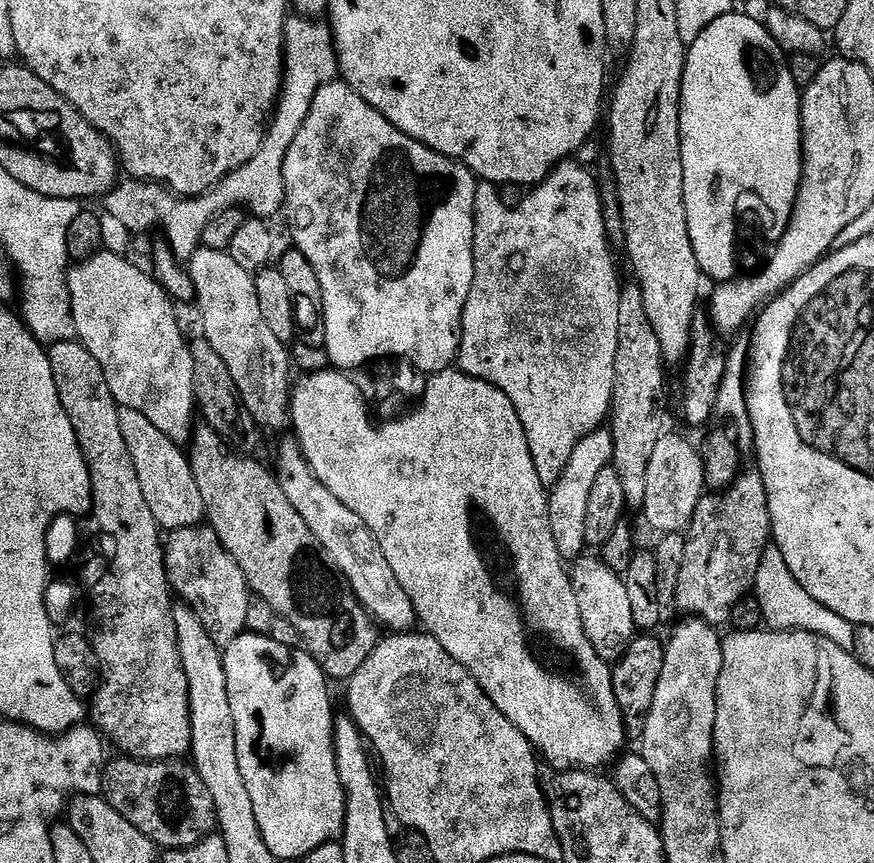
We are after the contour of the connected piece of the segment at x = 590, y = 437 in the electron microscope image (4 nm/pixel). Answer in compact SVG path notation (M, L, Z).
M601 426L595 432L586 434L586 438L574 446L574 454L570 456L562 478L549 491L550 530L554 533L558 554L565 562L575 562L585 555L586 505L590 502L590 490L594 486L594 478L598 478L598 474L611 465L613 454L614 438L607 427Z

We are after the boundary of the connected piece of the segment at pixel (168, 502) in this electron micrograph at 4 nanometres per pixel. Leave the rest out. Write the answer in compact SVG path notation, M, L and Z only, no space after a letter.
M120 408L120 426L122 438L126 440L126 450L130 450L130 458L134 458L138 482L142 482L142 494L150 505L150 514L154 514L161 529L175 530L203 525L206 517L202 490L198 490L198 482L194 482L191 459L181 445L175 444L166 434L162 434L138 410Z

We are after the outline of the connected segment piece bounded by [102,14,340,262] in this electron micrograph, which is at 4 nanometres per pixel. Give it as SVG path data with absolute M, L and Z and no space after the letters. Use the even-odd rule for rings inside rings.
M289 15L284 22L284 67L280 81L280 99L276 102L258 152L242 167L228 173L224 181L215 188L191 198L181 198L176 193L169 192L162 184L125 179L125 184L124 181L117 183L116 187L103 197L102 204L105 204L106 212L118 218L132 234L161 228L164 231L163 239L181 262L191 260L197 248L201 247L203 231L213 216L231 208L239 208L265 222L271 221L271 216L279 217L284 210L286 154L298 130L302 130L306 114L310 114L314 94L318 94L322 86L333 83L339 76L340 64L336 61L336 43L332 40L331 27L320 18Z

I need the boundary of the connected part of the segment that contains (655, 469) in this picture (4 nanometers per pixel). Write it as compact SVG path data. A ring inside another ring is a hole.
M665 434L658 438L654 455L650 457L650 470L646 473L646 502L642 509L644 520L656 531L683 533L698 510L698 502L706 494L701 449L684 436Z

